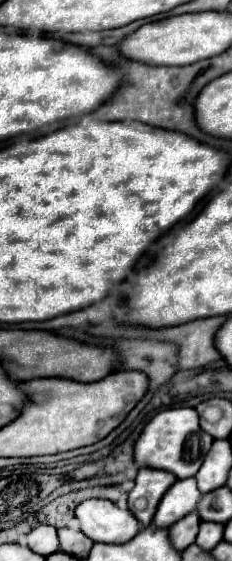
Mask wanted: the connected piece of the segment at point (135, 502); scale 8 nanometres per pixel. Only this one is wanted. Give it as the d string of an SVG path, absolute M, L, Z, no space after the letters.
M146 467L138 471L136 485L128 497L128 509L142 523L142 527L148 527L152 523L162 495L172 487L174 481L176 477L172 473L160 469Z

